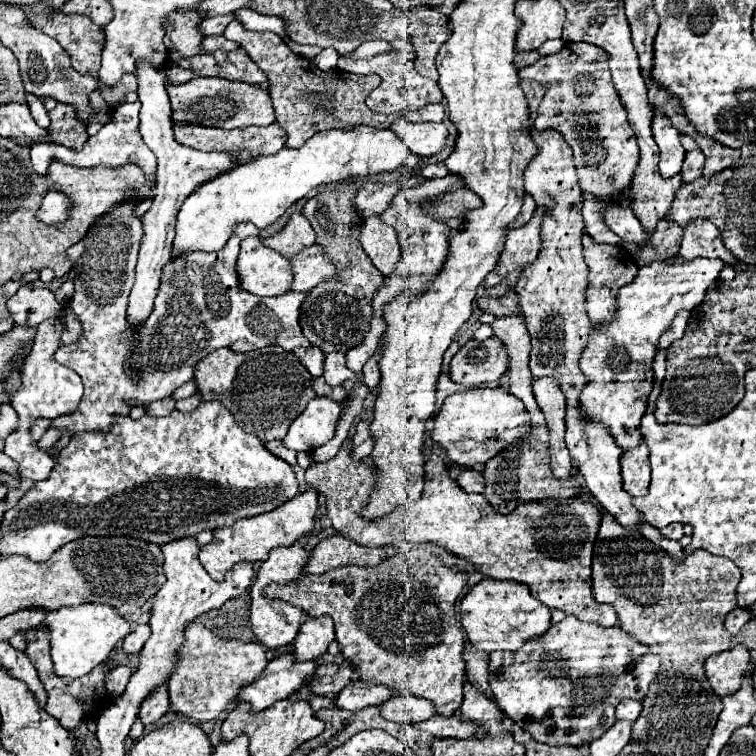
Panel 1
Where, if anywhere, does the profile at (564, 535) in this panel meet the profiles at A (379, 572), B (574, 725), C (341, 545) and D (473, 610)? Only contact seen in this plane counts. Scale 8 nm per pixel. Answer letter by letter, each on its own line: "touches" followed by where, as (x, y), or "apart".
A: touches (408, 550)
B: touches (591, 621)
C: touches (359, 543)
D: touches (526, 585)

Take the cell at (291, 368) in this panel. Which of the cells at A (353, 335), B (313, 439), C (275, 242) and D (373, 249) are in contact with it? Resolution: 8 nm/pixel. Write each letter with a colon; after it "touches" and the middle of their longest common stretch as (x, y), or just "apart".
A: apart
B: touches (291, 423)
C: apart
D: apart

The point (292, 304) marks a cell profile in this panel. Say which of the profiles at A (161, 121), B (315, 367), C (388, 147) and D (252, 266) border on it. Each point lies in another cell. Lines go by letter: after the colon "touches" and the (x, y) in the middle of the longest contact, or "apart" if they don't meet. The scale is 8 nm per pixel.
A: touches (134, 282)
B: touches (300, 346)
C: touches (223, 245)
D: touches (239, 279)

